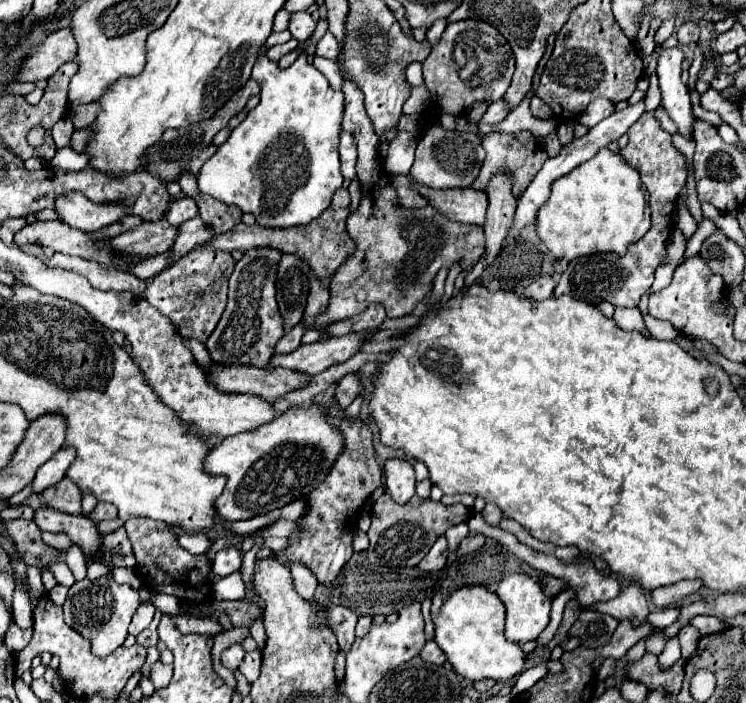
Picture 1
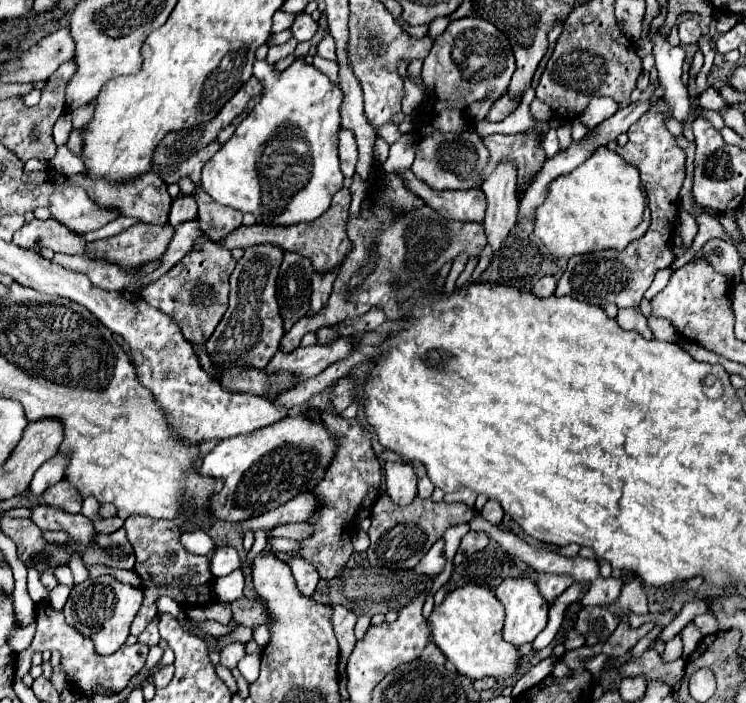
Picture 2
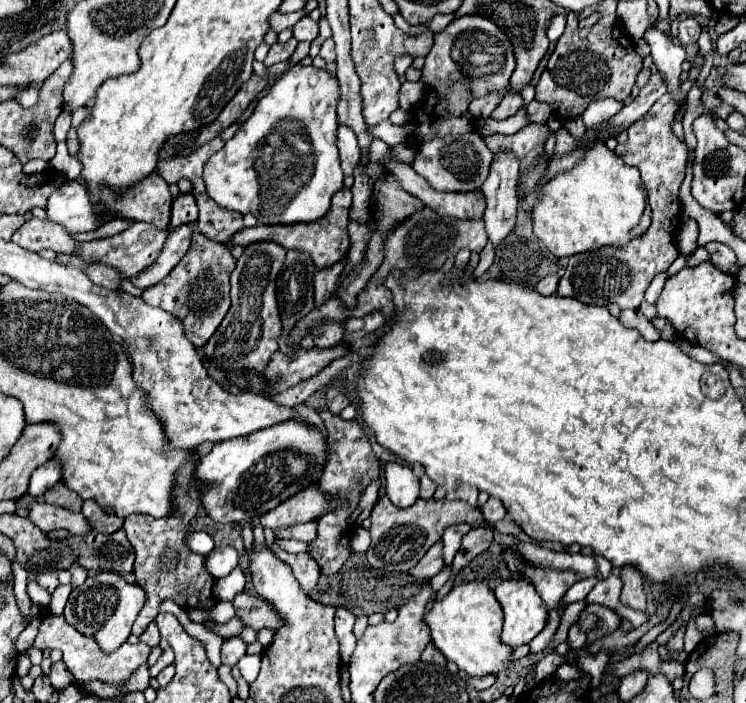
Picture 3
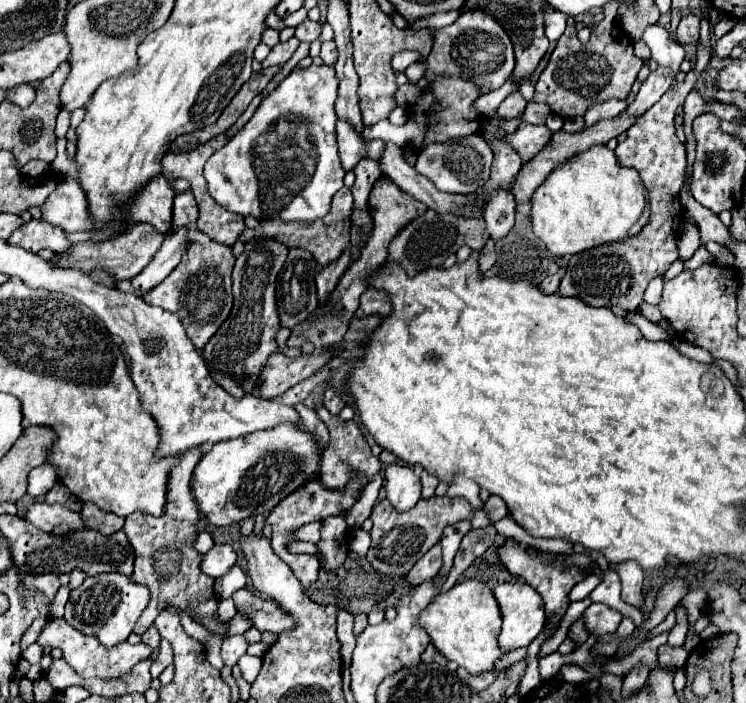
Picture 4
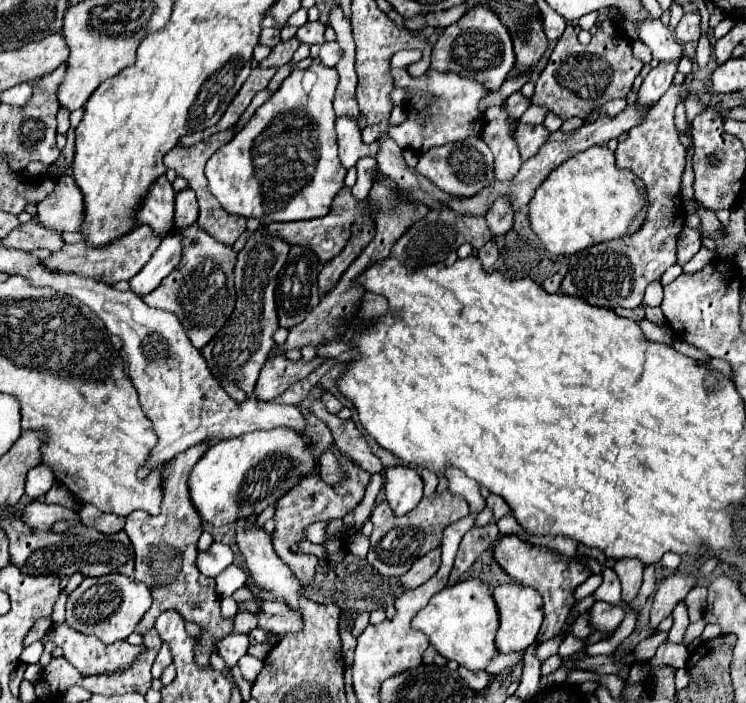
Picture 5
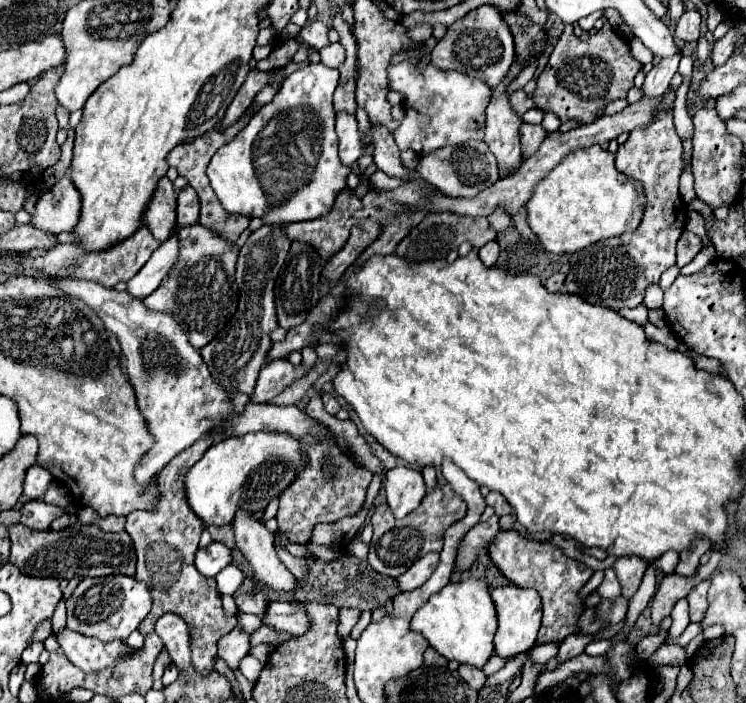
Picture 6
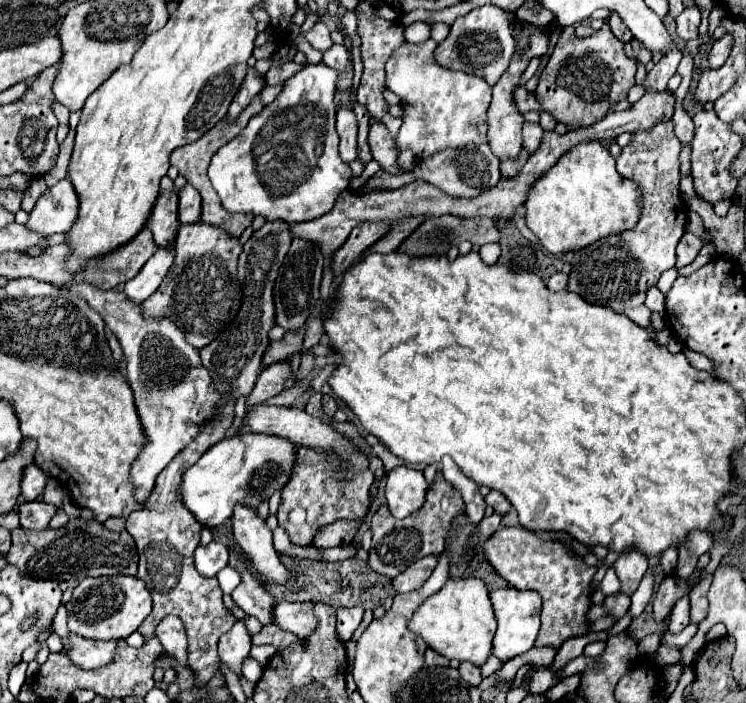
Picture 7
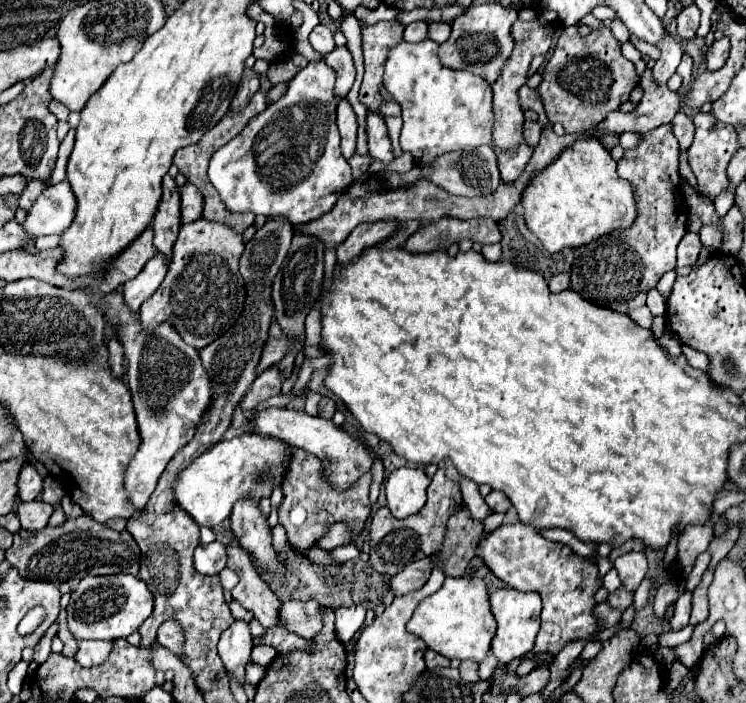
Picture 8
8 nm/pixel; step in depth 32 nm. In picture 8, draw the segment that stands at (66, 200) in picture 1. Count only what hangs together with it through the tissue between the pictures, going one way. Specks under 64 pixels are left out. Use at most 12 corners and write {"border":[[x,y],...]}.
{"border":[[68,182],[48,186],[22,228],[62,234],[76,214]]}

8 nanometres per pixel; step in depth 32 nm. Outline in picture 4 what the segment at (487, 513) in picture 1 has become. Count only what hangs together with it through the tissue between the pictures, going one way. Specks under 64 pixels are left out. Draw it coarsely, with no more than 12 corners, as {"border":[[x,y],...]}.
{"border":[[490,496],[484,508],[492,522],[508,516],[500,496]]}

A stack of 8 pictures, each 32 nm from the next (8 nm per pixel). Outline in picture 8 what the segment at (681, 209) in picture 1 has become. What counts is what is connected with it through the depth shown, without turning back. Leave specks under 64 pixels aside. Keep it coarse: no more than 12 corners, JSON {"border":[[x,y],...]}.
{"border":[[696,232],[678,244],[678,266],[694,266],[702,250]]}

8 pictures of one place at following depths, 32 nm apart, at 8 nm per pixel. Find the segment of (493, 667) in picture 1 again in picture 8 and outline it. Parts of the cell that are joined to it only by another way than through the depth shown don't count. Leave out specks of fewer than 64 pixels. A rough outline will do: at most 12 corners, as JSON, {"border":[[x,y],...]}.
{"border":[[446,576],[406,628],[450,660],[482,662],[496,634],[486,584]]}

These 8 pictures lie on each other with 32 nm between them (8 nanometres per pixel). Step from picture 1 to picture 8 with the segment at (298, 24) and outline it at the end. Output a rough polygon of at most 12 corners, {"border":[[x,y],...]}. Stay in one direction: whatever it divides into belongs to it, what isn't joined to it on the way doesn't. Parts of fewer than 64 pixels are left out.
{"border":[[324,24],[312,30],[310,44],[322,56],[336,48],[334,34]]}

